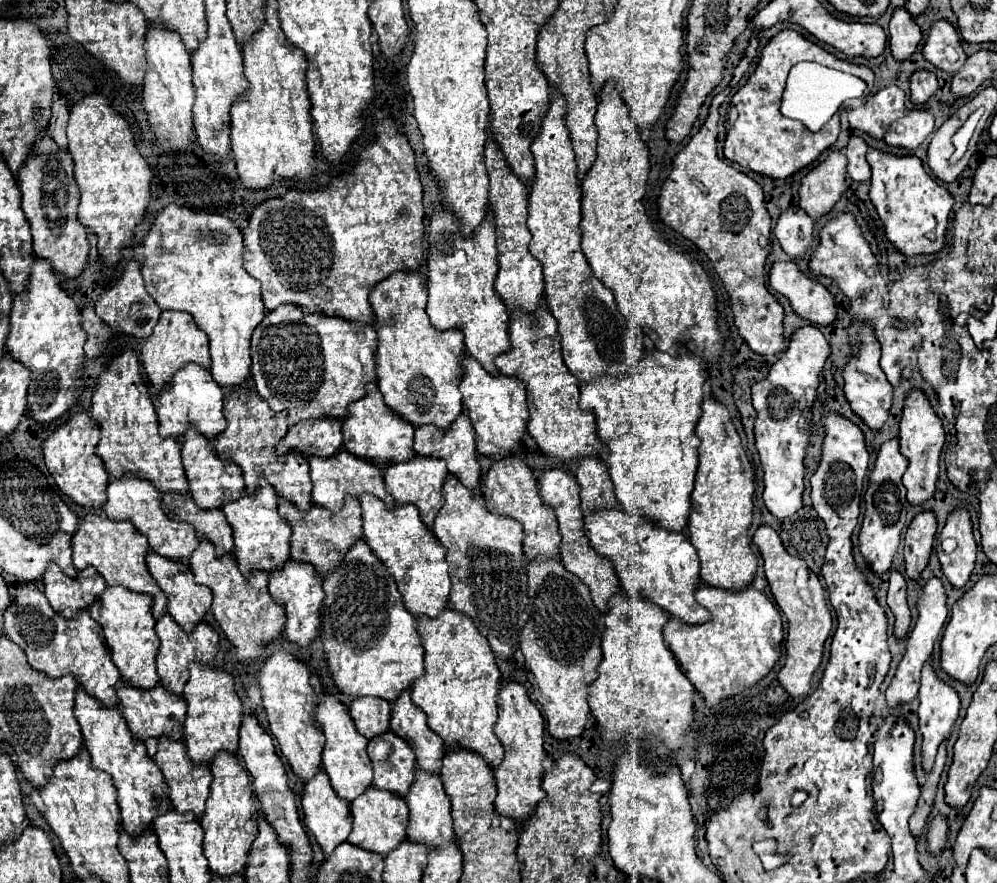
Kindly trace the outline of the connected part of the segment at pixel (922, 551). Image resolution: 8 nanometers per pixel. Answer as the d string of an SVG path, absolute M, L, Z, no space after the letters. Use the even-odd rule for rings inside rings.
M924 510L914 516L912 524L904 536L904 560L906 560L906 576L918 578L926 568L936 534L936 514L932 510Z

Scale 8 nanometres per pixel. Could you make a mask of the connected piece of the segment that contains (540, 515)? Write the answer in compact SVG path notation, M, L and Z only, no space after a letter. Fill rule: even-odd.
M510 454L506 458L494 460L492 468L484 478L484 496L488 500L488 508L498 514L508 514L522 522L524 526L524 556L528 560L534 558L550 558L560 554L560 534L556 528L556 514L552 506L544 504L538 492L538 482L532 468L524 462L522 454Z

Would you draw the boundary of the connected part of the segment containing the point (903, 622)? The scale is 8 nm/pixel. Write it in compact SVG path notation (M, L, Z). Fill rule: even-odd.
M892 570L888 578L888 606L896 616L894 632L896 636L906 636L910 628L910 608L906 604L906 580L900 572Z

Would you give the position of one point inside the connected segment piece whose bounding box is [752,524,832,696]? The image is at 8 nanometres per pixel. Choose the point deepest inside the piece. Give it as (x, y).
(809, 621)

